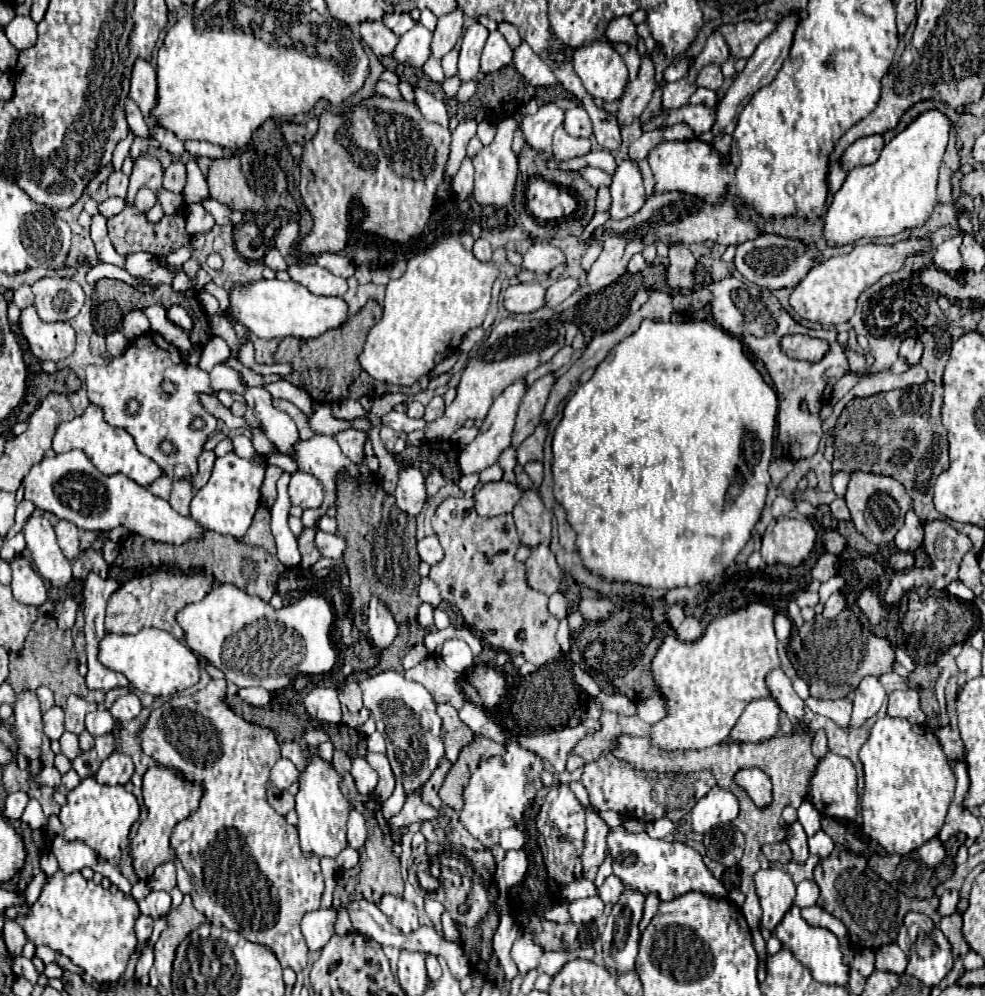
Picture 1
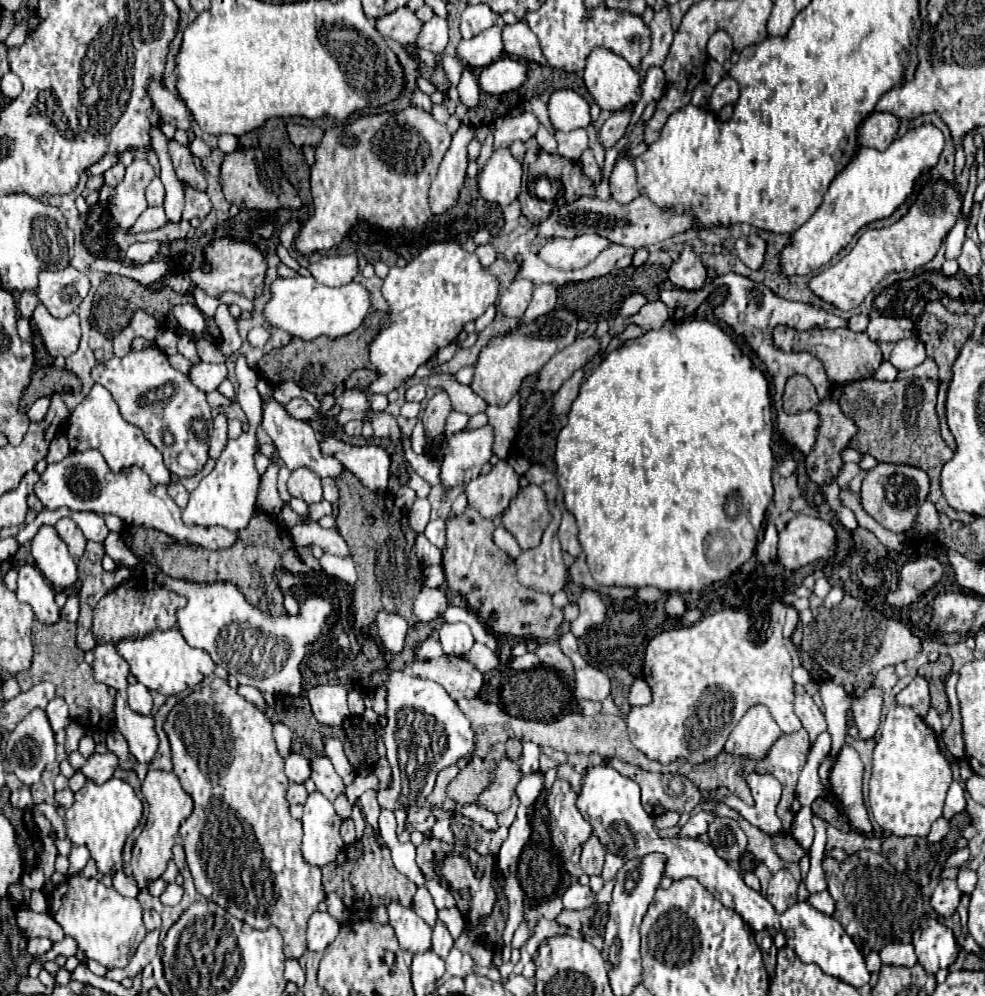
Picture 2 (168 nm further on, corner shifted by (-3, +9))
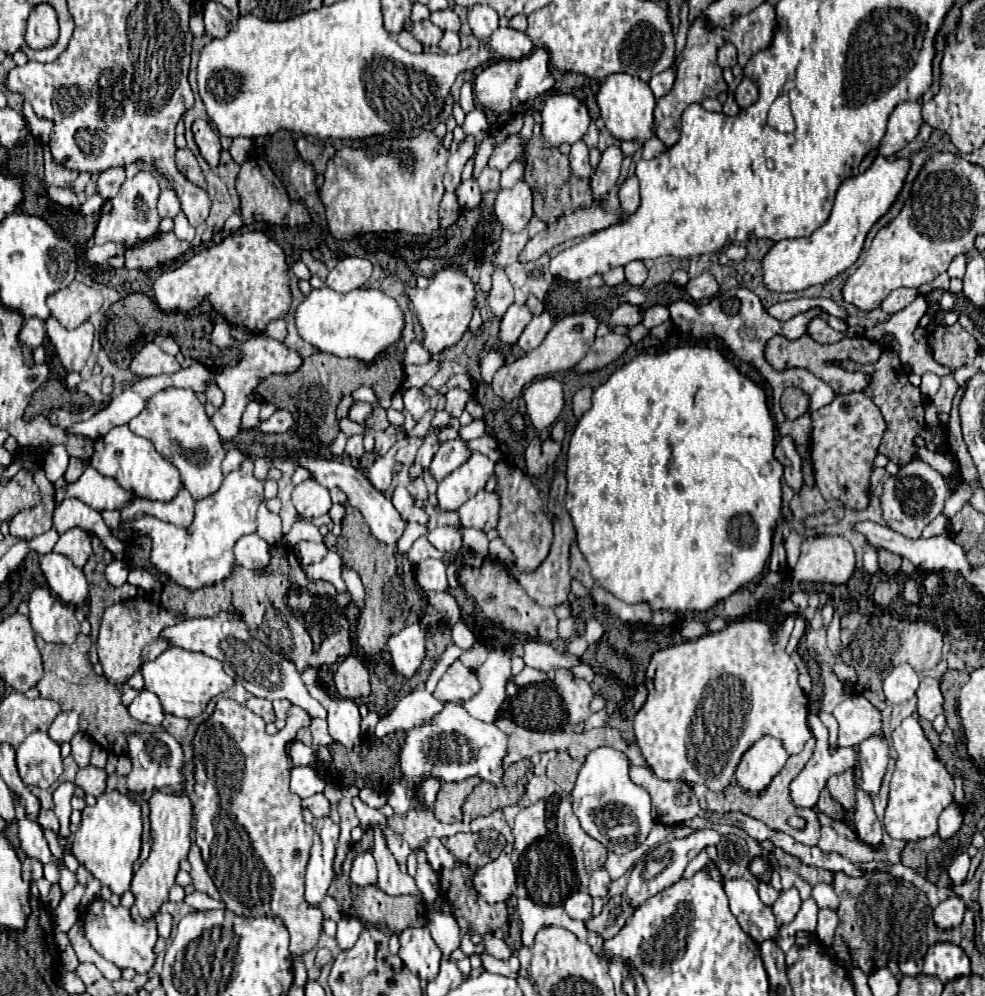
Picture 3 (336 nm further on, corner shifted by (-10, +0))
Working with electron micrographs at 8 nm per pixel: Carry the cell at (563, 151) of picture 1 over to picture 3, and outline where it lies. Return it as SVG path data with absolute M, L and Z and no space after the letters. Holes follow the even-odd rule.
M576 141L572 145L572 151L570 151L570 167L574 171L574 175L582 177L582 179L590 179L592 175L592 165L588 161L588 147L584 141Z

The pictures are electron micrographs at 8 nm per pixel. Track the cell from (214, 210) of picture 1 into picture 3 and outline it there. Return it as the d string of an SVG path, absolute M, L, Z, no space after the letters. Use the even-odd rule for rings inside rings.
M188 147L176 151L176 165L178 165L180 173L182 173L188 181L192 181L194 185L206 189L206 181L204 181L204 175L202 175L202 169L200 169L200 165L198 165L194 153L192 153Z

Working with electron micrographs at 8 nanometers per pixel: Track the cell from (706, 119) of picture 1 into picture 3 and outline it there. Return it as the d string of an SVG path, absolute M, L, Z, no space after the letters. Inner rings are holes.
M742 79L742 83L736 87L736 101L738 101L738 105L742 107L742 109L746 109L746 107L750 107L754 101L758 99L758 87L756 87L756 83L752 83L750 79Z

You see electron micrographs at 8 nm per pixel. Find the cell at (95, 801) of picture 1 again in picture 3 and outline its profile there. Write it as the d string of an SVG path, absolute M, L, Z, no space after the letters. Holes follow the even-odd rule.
M110 791L98 797L98 803L82 811L80 827L72 841L72 855L84 865L104 887L116 895L124 895L130 889L132 865L140 855L142 835L142 811L126 795Z

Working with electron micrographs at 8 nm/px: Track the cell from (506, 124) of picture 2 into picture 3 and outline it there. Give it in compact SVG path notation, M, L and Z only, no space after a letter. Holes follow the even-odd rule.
M510 135L504 143L500 143L500 145L494 147L494 151L492 151L490 159L488 159L488 167L504 171L520 153L522 153L520 137L518 135Z

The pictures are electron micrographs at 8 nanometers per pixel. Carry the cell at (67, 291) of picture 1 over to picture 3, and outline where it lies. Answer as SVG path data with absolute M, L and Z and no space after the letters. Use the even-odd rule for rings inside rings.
M70 283L66 289L48 297L50 313L60 321L66 329L76 329L84 321L90 319L102 307L102 293L84 285L84 283Z

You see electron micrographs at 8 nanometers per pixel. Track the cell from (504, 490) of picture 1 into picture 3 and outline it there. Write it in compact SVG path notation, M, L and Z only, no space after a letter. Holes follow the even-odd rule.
M480 491L476 497L468 499L456 513L460 517L462 527L482 529L490 531L498 523L498 511L500 511L500 497L498 493Z

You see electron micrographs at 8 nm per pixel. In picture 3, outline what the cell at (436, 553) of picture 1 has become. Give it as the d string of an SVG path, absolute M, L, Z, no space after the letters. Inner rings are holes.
M436 527L428 533L428 541L440 551L456 551L462 547L462 535L456 527Z

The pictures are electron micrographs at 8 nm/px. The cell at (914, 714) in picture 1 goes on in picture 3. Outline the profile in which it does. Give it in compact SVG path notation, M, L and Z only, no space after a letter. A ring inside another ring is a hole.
M924 677L920 681L920 689L916 693L918 697L918 715L934 721L936 715L942 713L942 691L940 691L940 679L932 679L932 677Z

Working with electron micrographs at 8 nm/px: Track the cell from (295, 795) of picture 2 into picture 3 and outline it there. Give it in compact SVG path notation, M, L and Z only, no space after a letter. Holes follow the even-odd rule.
M316 793L302 801L302 807L308 807L314 817L328 817L330 815L330 801L324 797L324 793Z

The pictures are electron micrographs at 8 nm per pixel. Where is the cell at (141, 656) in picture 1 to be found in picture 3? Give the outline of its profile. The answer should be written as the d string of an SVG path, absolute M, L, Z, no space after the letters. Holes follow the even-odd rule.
M168 647L158 659L148 661L142 665L144 675L144 689L158 695L166 713L176 717L194 719L206 711L206 705L212 697L228 691L234 685L234 679L226 675L222 661L212 659L204 653L192 653L180 647Z

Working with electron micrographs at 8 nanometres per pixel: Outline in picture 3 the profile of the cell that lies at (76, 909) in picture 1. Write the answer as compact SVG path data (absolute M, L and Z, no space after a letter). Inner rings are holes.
M96 899L80 913L84 927L86 927L86 939L90 945L108 961L112 961L120 969L134 969L136 973L148 973L156 961L154 945L156 945L156 931L154 925L146 925L144 921L132 921L130 911L122 905L112 907L110 901Z

